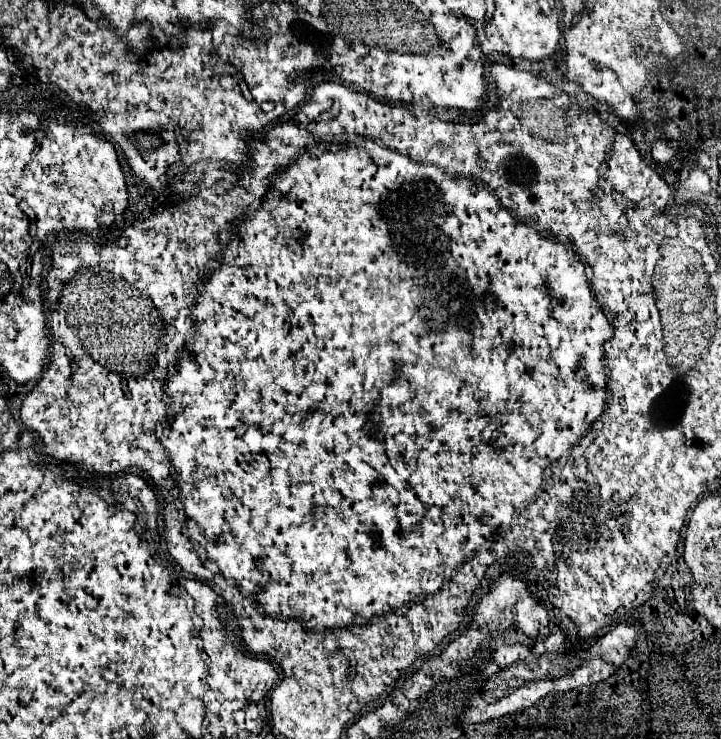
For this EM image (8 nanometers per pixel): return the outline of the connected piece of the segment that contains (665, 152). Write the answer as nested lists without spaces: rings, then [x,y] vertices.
[[[657,141],[655,145],[653,145],[653,159],[657,161],[657,163],[669,163],[673,157],[675,157],[675,151],[667,145],[667,141]]]

